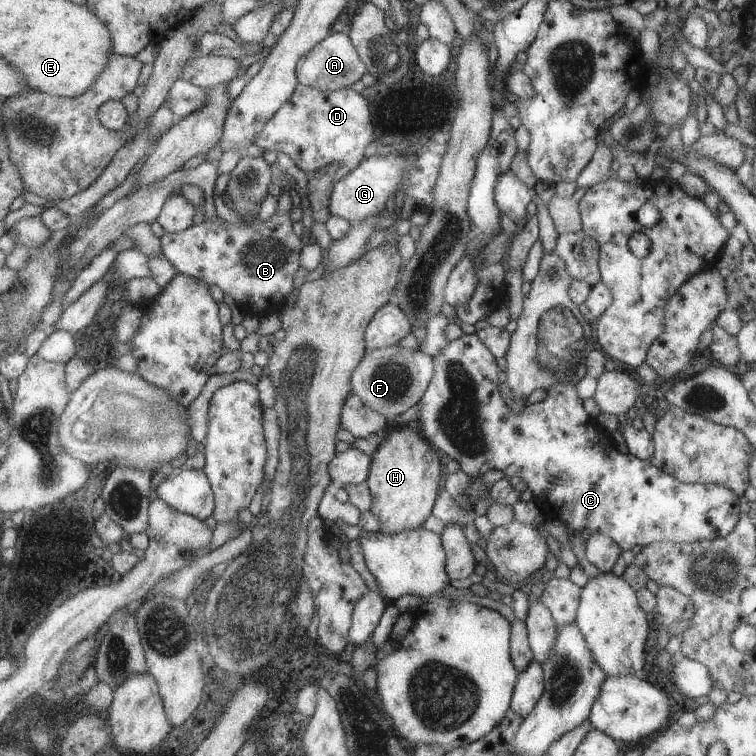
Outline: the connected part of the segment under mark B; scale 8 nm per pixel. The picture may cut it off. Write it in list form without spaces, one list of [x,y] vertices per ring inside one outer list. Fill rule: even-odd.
[[[274,212],[265,222],[241,219],[239,224],[229,224],[213,213],[206,215],[205,220],[197,226],[189,226],[177,233],[163,234],[159,238],[163,257],[175,267],[177,273],[205,282],[208,287],[217,286],[223,294],[233,299],[244,316],[261,320],[268,315],[279,314],[293,290],[293,278],[300,267],[298,257],[303,246],[300,238],[292,232],[289,212]]]

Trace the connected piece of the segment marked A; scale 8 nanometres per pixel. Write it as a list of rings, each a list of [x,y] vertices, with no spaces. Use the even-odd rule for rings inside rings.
[[[346,32],[333,33],[315,44],[307,54],[301,56],[295,68],[297,83],[315,88],[319,91],[337,91],[350,87],[359,81],[366,72],[365,66],[359,60]]]

